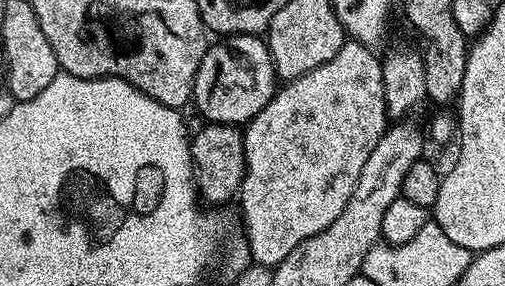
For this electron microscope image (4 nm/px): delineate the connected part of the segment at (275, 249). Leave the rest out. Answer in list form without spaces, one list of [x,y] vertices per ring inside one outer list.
[[[346,39],[339,54],[335,54],[331,62],[323,62],[323,66],[315,66],[315,70],[307,70],[307,74],[282,83],[273,93],[271,102],[267,102],[267,106],[263,106],[263,110],[259,110],[259,114],[255,114],[255,118],[244,125],[245,177],[241,183],[239,201],[241,200],[241,216],[245,219],[243,235],[249,242],[249,254],[254,265],[262,264],[266,270],[276,268],[279,262],[287,258],[287,254],[291,254],[291,250],[295,250],[295,246],[327,230],[327,226],[331,226],[331,222],[335,222],[335,218],[343,214],[343,206],[347,206],[347,198],[351,198],[355,190],[355,182],[359,182],[359,174],[363,174],[363,165],[367,162],[367,157],[371,155],[371,150],[375,150],[375,146],[379,146],[379,138],[383,138],[387,127],[385,103],[383,102],[382,57],[377,55],[374,49],[363,46],[357,40]]]

